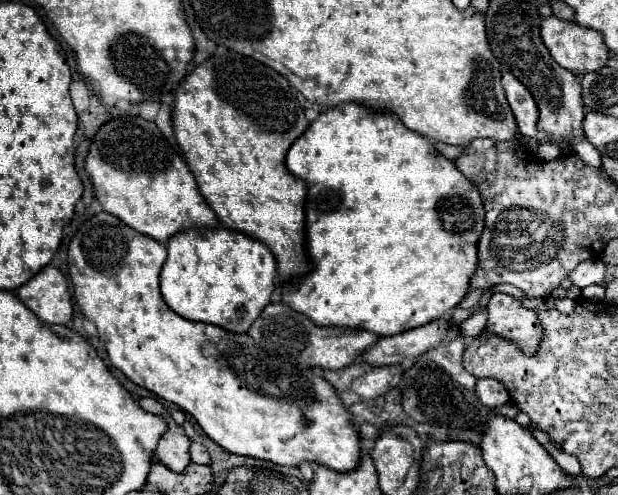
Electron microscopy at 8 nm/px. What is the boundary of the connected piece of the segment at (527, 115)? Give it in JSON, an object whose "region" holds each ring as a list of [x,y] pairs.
{"region":[[[505,72],[503,78],[503,88],[509,100],[509,106],[517,118],[519,124],[519,132],[523,136],[531,136],[539,142],[545,142],[545,134],[541,134],[541,130],[537,130],[537,104],[533,102],[533,96],[529,94],[529,90],[511,74]]]}

